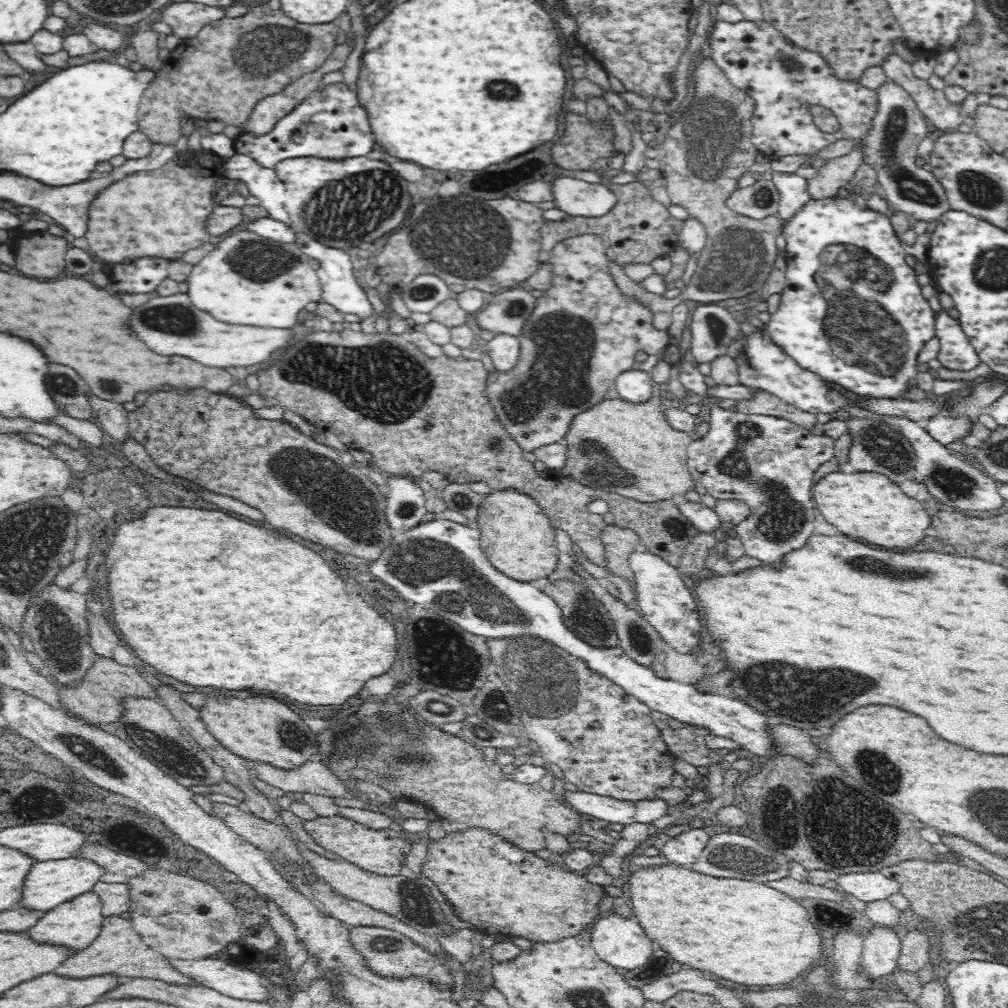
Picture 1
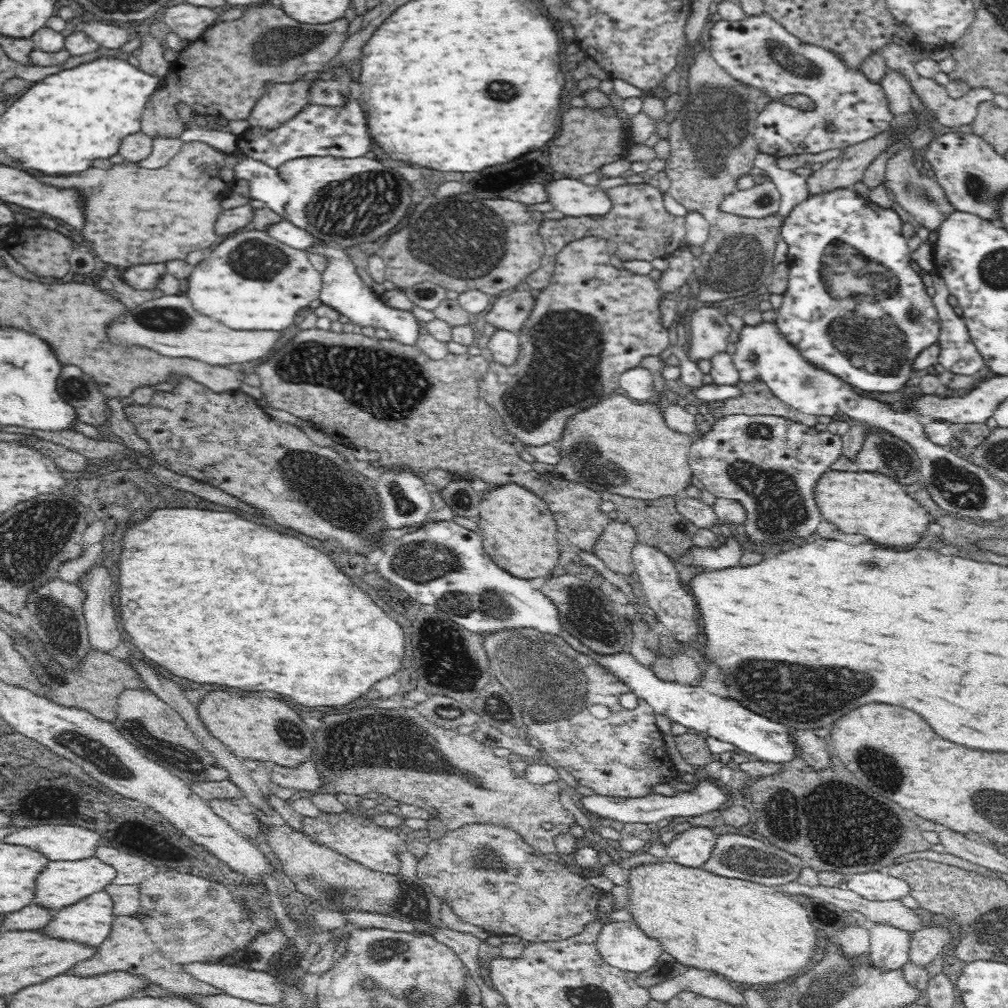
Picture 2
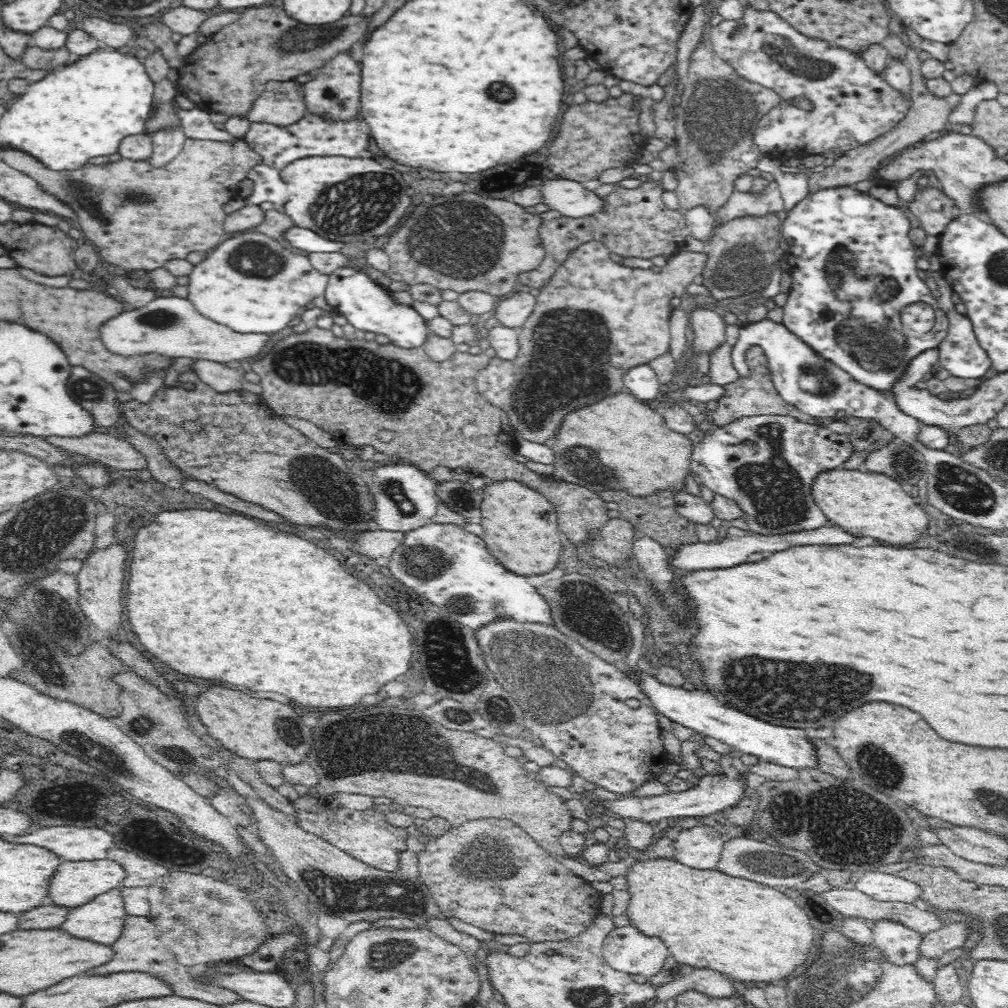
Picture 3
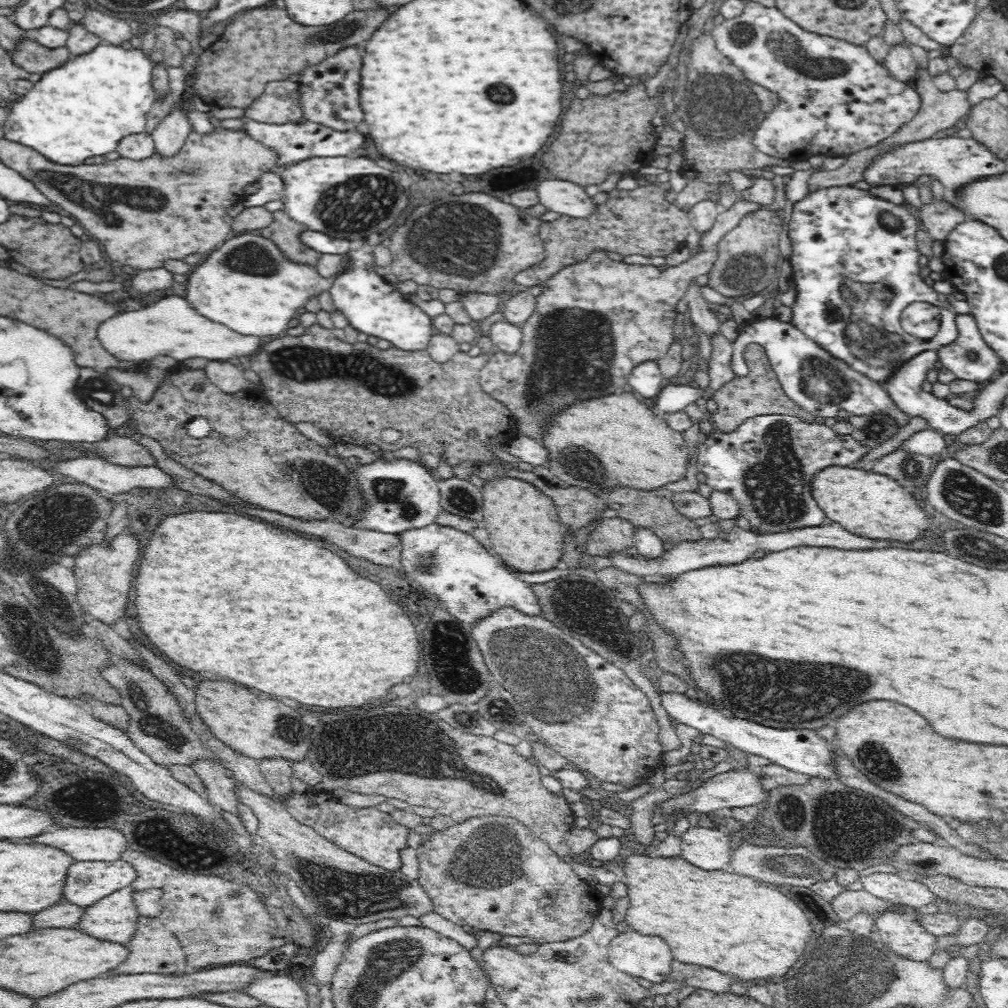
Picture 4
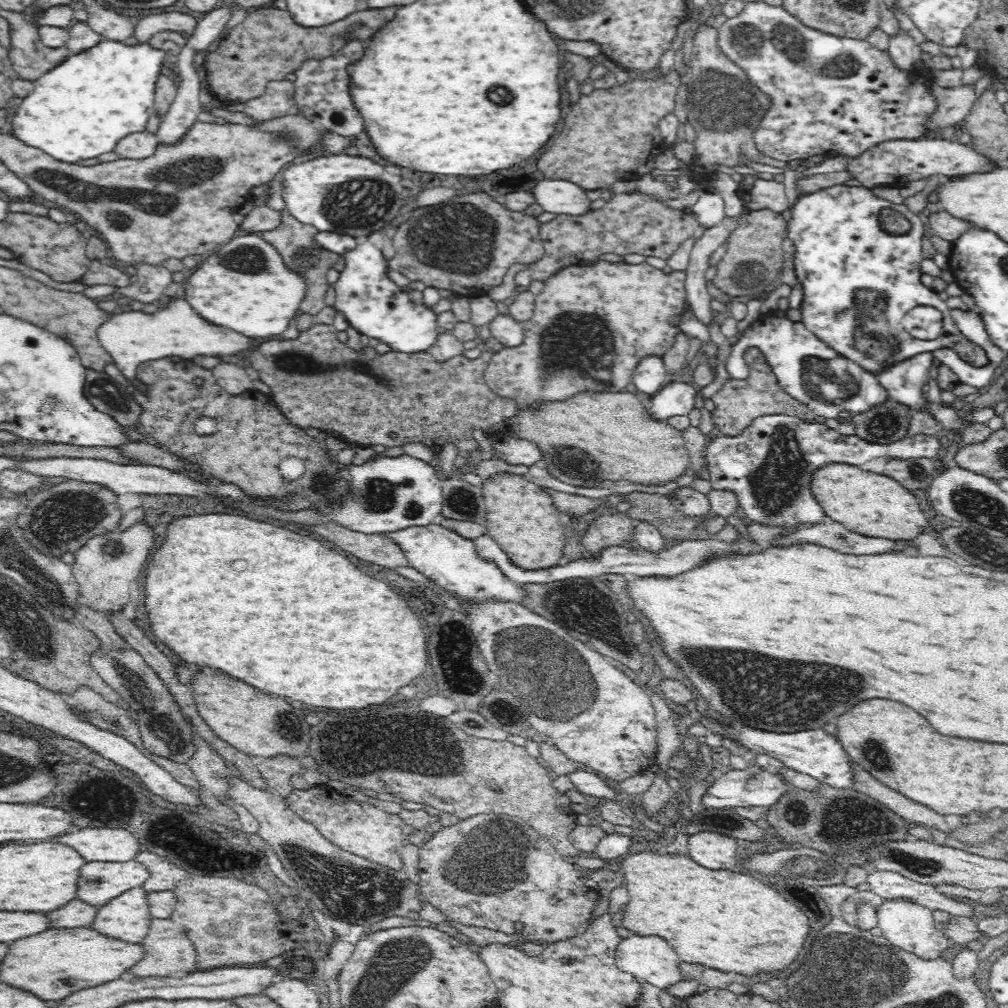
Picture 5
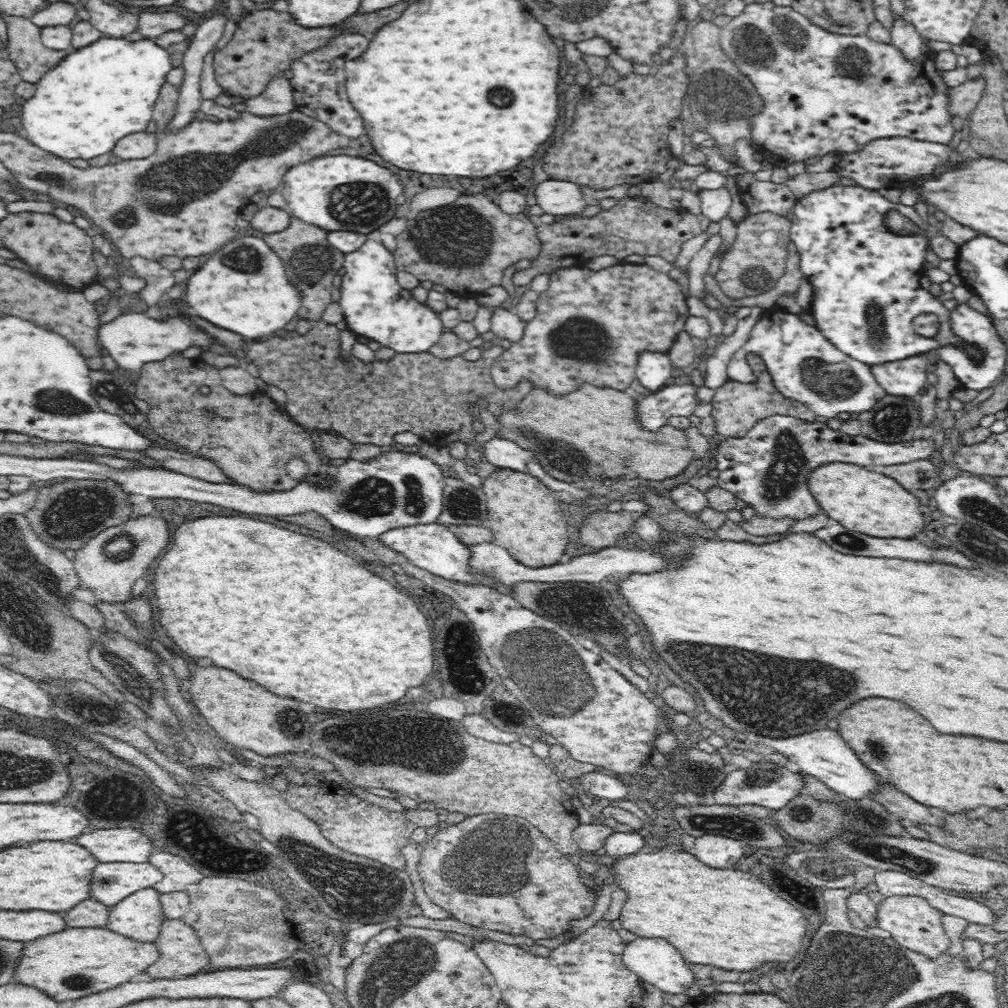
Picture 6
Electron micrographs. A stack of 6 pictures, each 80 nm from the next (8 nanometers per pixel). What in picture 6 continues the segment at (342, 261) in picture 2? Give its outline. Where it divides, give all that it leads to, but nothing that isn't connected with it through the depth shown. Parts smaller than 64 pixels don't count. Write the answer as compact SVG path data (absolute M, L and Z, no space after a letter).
M367 239L358 250L344 255L343 267L337 302L351 332L396 353L424 353L438 343L443 334L439 314L424 303L418 303L408 289L398 285L393 253L382 244Z

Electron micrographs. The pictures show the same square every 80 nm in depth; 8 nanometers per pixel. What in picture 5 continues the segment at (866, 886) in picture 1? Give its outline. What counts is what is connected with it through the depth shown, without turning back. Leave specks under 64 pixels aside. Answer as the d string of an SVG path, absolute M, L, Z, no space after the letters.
M870 872L866 884L874 894L889 900L910 901L927 909L940 909L950 914L973 918L972 909L967 904L949 899L940 894L931 884L909 880L896 872Z

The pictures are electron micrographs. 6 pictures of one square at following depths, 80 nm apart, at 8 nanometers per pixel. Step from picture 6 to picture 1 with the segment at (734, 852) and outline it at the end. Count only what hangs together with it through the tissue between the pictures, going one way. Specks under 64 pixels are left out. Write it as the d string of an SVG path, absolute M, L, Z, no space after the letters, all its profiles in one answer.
M687 828L682 834L669 839L662 846L661 854L673 866L685 867L696 861L708 840L709 836L702 829Z

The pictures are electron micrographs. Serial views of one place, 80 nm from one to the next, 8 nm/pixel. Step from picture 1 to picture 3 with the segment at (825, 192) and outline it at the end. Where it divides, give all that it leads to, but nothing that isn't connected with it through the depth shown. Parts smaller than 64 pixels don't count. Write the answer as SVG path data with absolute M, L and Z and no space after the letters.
M909 49L907 54L908 65L910 67L910 74L913 80L911 86L911 93L909 94L909 108L906 111L905 117L898 121L892 128L882 132L875 140L862 144L857 148L846 150L842 154L835 156L834 164L827 166L816 174L816 184L823 189L836 187L852 187L857 182L862 180L869 180L872 178L873 169L885 157L904 150L909 146L918 144L921 139L924 139L930 132L938 132L946 125L946 114L950 110L950 106L954 102L958 102L960 97L952 93L948 98L938 99L928 95L928 88L924 87L923 82L926 78L918 72L920 61L917 57L918 49Z

